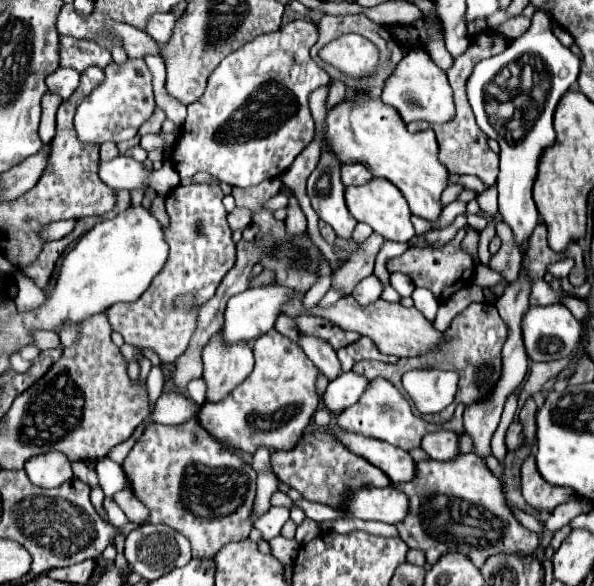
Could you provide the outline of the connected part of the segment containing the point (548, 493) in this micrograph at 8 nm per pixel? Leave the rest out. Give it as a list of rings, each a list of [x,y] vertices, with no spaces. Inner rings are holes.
[[[530,454],[522,462],[520,476],[522,476],[522,496],[538,512],[552,512],[558,504],[574,498],[574,492],[570,488],[552,486],[546,480],[542,480],[542,476],[534,464],[534,454]]]

